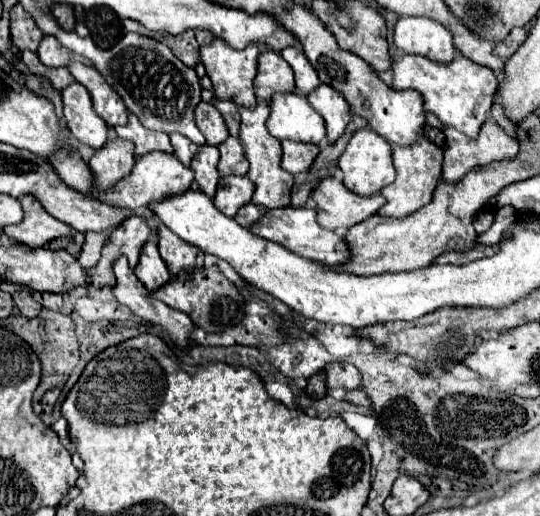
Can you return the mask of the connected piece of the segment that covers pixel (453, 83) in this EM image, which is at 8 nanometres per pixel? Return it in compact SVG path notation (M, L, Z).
M401 54L393 60L393 86L395 90L417 90L425 100L425 110L437 114L443 124L449 124L463 134L475 138L481 124L487 120L487 112L497 88L495 72L465 56L453 58L449 64L439 64L419 54Z

